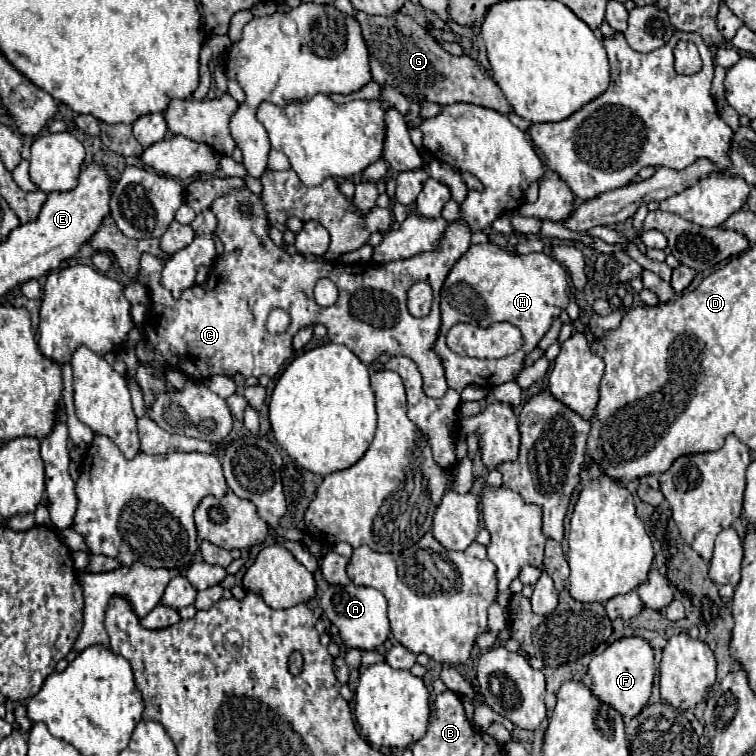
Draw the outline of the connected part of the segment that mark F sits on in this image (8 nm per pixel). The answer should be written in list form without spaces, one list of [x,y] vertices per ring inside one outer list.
[[[626,636],[610,644],[602,654],[594,656],[588,674],[592,678],[592,692],[602,702],[614,706],[626,720],[640,714],[650,698],[654,682],[654,650],[640,636]]]

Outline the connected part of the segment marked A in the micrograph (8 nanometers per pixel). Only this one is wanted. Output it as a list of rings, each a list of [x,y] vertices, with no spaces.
[[[328,586],[328,590],[320,598],[320,606],[324,614],[330,618],[330,622],[340,630],[340,638],[348,648],[358,648],[358,650],[376,650],[380,648],[388,634],[390,634],[390,624],[386,616],[386,598],[380,590],[376,588],[366,588],[366,586]]]

